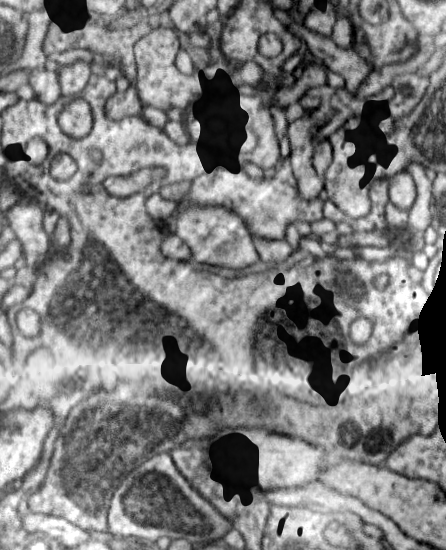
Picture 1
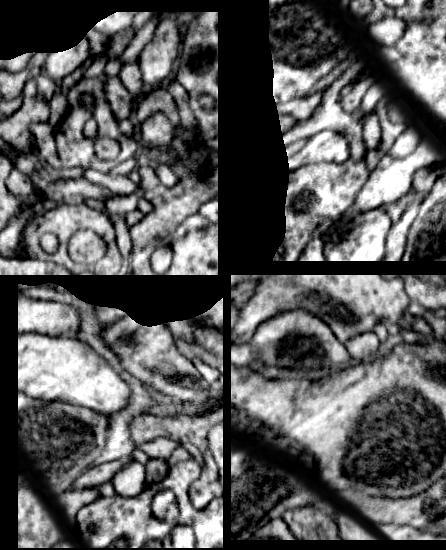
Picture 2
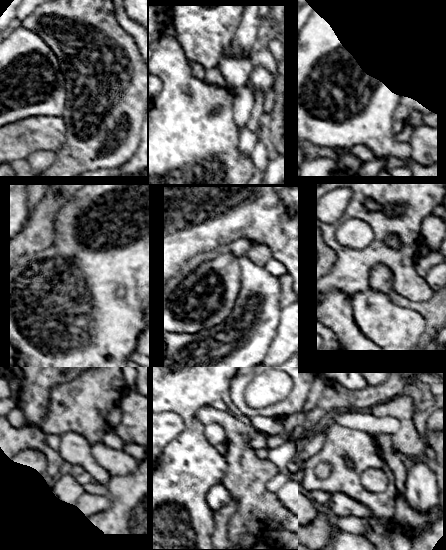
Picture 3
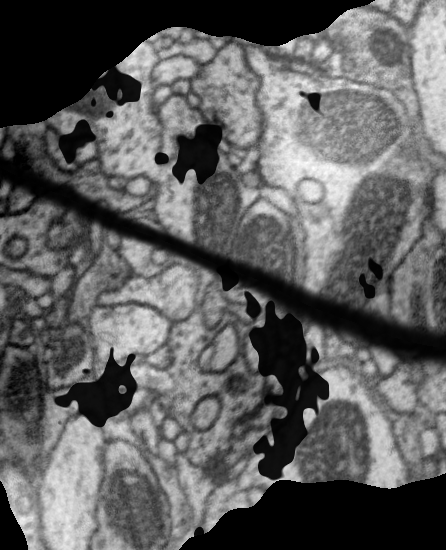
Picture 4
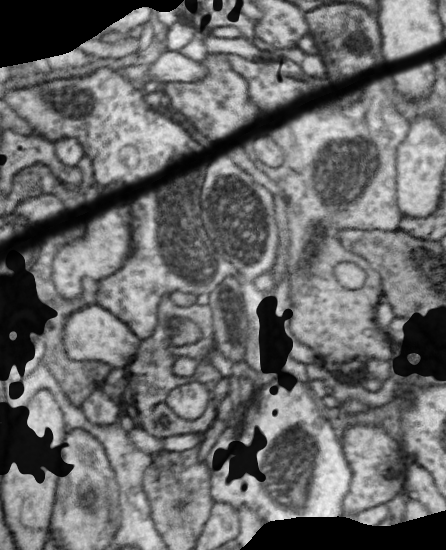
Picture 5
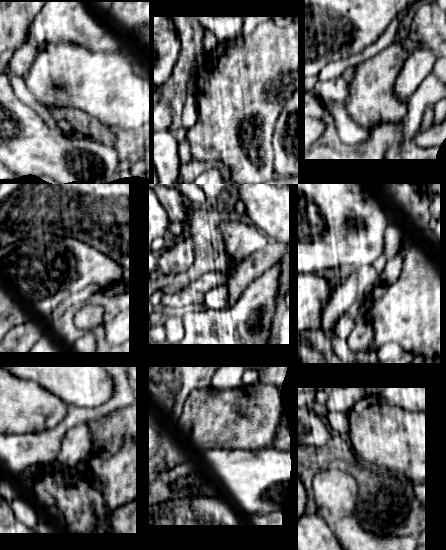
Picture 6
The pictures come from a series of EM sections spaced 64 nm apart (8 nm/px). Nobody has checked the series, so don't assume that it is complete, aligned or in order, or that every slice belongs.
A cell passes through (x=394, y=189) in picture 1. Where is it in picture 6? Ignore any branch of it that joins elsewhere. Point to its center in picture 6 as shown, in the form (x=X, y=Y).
(x=420, y=64)

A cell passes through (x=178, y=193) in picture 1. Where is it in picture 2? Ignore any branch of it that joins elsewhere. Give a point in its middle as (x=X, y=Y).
(x=243, y=292)

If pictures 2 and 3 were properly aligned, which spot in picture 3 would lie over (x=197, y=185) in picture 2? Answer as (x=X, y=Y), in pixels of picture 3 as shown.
(x=247, y=505)

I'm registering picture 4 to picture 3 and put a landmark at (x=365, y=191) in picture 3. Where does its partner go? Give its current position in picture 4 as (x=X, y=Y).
(x=244, y=387)

